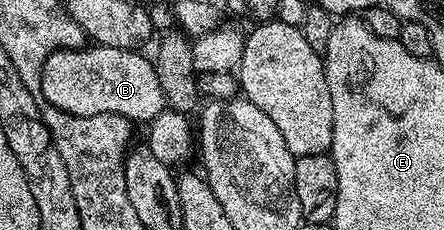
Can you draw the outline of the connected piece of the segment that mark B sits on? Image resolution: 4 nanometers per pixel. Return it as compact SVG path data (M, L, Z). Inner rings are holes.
M83 45L79 49L59 49L47 57L42 73L42 99L64 113L75 117L89 117L98 114L120 114L133 122L150 123L167 108L167 101L158 84L153 60L144 57L143 52L133 49L106 47L105 45Z

